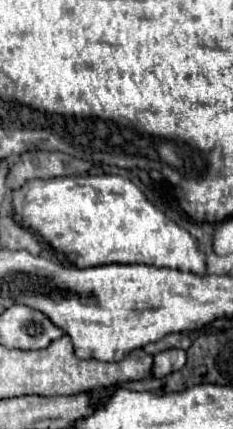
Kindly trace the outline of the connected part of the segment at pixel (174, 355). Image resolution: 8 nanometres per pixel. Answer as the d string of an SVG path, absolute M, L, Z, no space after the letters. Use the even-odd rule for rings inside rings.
M167 349L153 357L151 375L153 377L165 377L173 371L179 371L185 365L185 351L183 349Z

